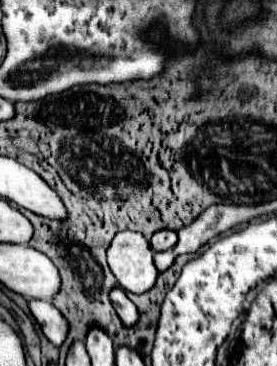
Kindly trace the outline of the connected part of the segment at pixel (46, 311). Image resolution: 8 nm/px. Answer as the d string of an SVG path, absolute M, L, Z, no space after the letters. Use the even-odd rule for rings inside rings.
M29 301L29 309L31 309L33 317L37 319L37 323L41 325L45 337L53 345L61 347L63 341L67 339L67 333L69 333L69 323L61 315L61 311L49 301Z

